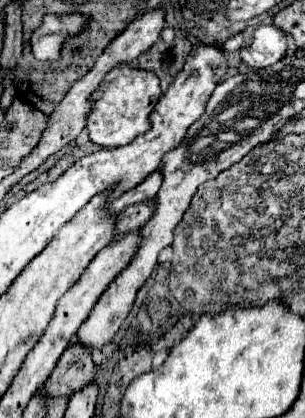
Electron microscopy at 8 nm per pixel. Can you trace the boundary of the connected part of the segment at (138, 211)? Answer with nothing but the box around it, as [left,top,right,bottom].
[117,198,155,234]

